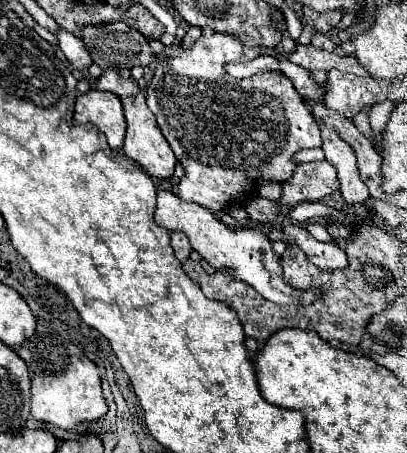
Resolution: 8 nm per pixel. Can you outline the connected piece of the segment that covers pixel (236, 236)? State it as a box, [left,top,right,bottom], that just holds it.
[155,191,319,305]

